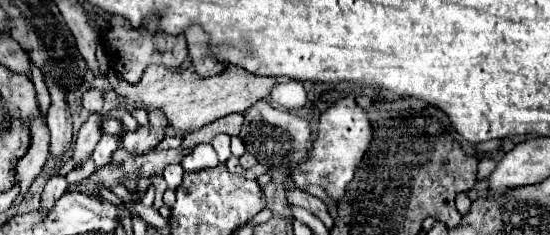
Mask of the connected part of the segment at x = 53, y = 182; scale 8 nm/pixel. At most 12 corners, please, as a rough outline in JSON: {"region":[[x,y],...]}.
{"region":[[57,171],[49,177],[41,207],[51,205],[67,191],[65,175]]}

